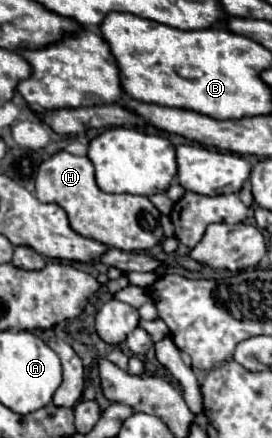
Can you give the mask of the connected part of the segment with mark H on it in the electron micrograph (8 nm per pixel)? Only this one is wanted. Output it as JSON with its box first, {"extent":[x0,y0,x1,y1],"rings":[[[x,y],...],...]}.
{"extent":[36,150,164,252],"rings":[[[62,150],[42,162],[36,176],[36,196],[40,202],[52,202],[64,208],[72,230],[78,234],[124,252],[150,250],[164,238],[158,208],[146,196],[102,192],[94,180],[94,166],[86,156],[74,156]]]}

